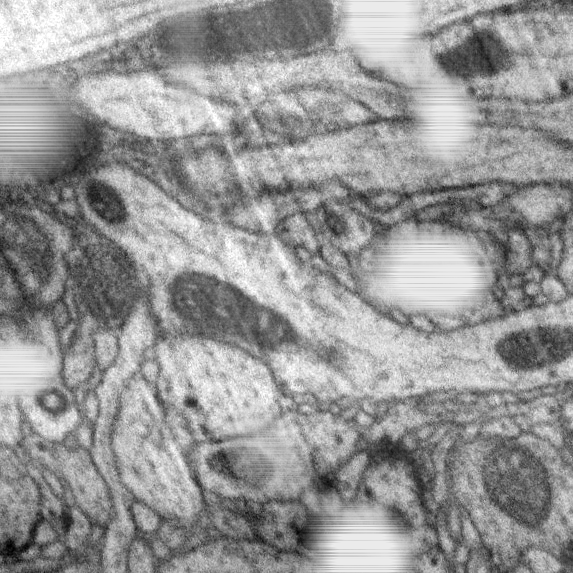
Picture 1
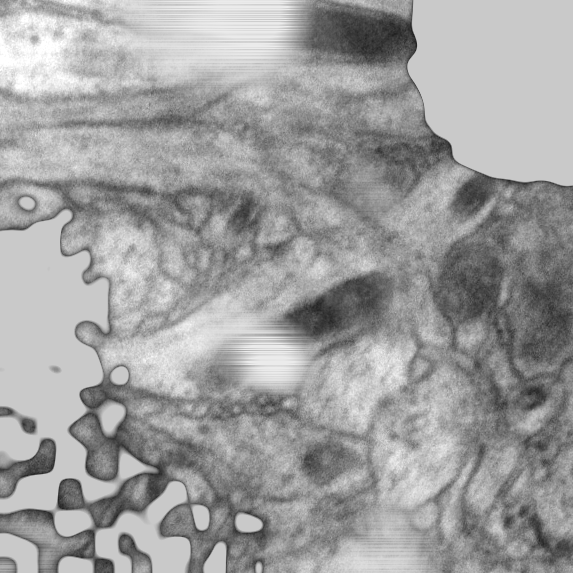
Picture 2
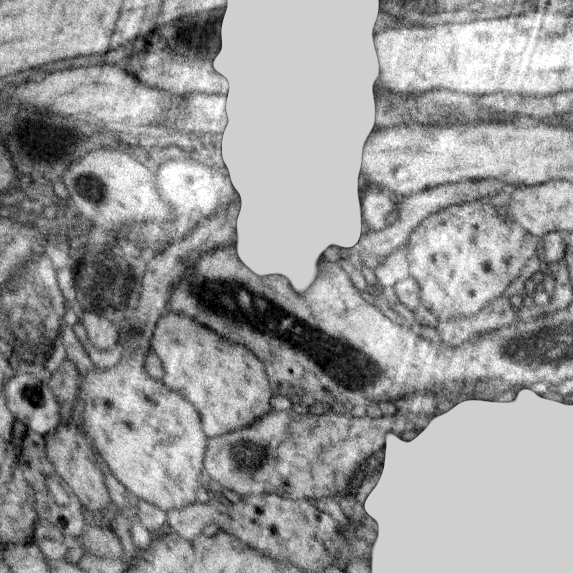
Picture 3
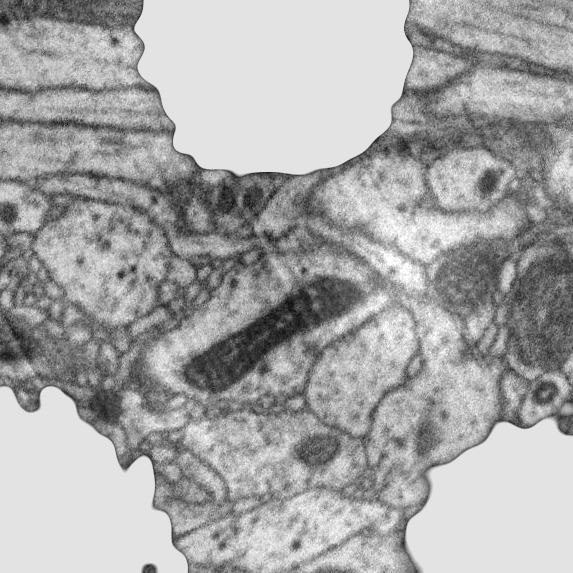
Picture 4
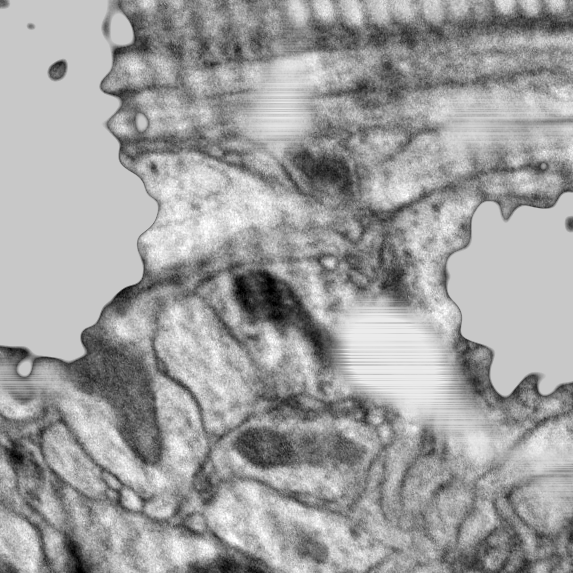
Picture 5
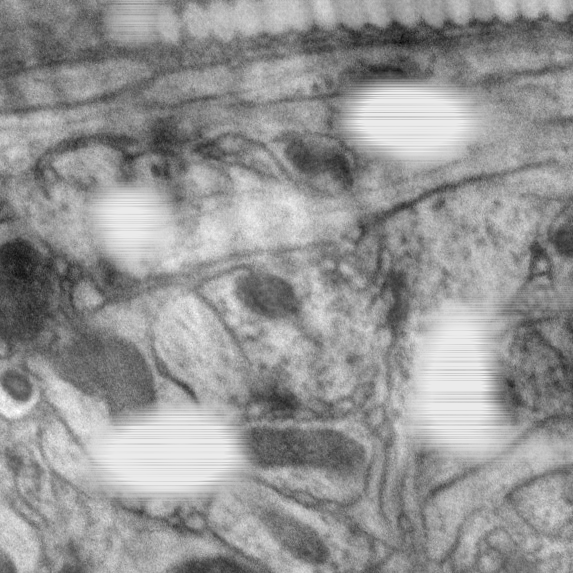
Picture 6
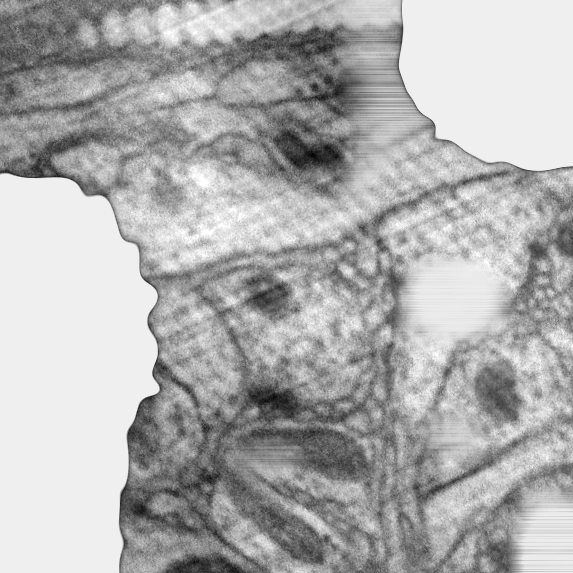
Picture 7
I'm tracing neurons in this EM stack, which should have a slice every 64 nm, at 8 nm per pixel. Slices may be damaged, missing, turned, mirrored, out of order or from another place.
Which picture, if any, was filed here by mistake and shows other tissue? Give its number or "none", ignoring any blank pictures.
none

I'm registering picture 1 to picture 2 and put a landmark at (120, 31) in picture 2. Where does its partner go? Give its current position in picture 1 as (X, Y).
(452, 31)

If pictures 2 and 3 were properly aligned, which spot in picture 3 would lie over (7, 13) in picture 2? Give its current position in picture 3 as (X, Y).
(565, 13)

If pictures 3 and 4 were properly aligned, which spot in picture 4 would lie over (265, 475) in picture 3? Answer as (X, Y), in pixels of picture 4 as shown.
(307, 475)

